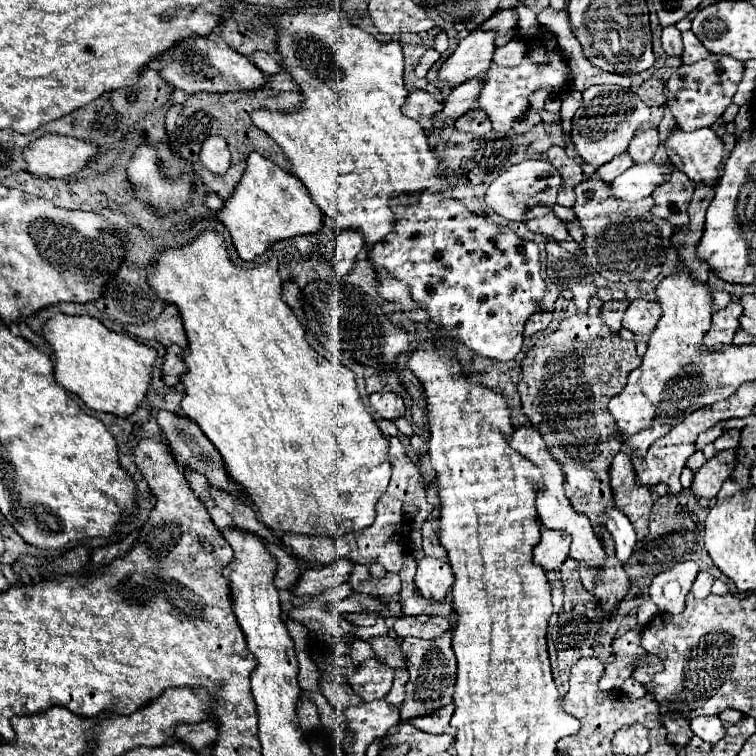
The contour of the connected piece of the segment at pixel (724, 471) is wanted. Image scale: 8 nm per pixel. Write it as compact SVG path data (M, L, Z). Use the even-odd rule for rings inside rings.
M736 450L718 452L694 474L694 484L690 492L698 498L714 498L720 492L724 480L730 478L734 468L736 468Z

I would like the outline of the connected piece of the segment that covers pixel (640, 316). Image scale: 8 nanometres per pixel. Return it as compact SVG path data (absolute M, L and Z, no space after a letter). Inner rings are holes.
M634 300L628 306L628 312L624 312L624 328L628 328L636 338L648 338L658 320L662 316L662 308L658 302L648 300Z

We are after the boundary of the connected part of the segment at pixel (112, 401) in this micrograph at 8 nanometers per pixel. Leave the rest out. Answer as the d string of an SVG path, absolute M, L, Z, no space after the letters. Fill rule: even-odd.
M64 314L54 316L44 326L44 338L48 340L48 344L54 350L52 356L54 356L54 378L56 378L56 382L60 382L68 392L76 394L90 410L110 412L110 414L120 416L120 418L126 418L138 410L138 406L142 404L144 396L150 390L152 366L156 360L154 348L136 342L128 334L112 332L112 330L104 328L104 324L100 324L96 318L90 318L90 316L76 316L76 318L64 316Z

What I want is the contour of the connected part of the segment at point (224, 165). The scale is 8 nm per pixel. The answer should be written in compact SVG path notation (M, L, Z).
M210 136L204 142L204 152L200 152L200 162L214 174L224 174L230 168L230 156L228 146L224 144L224 138Z

